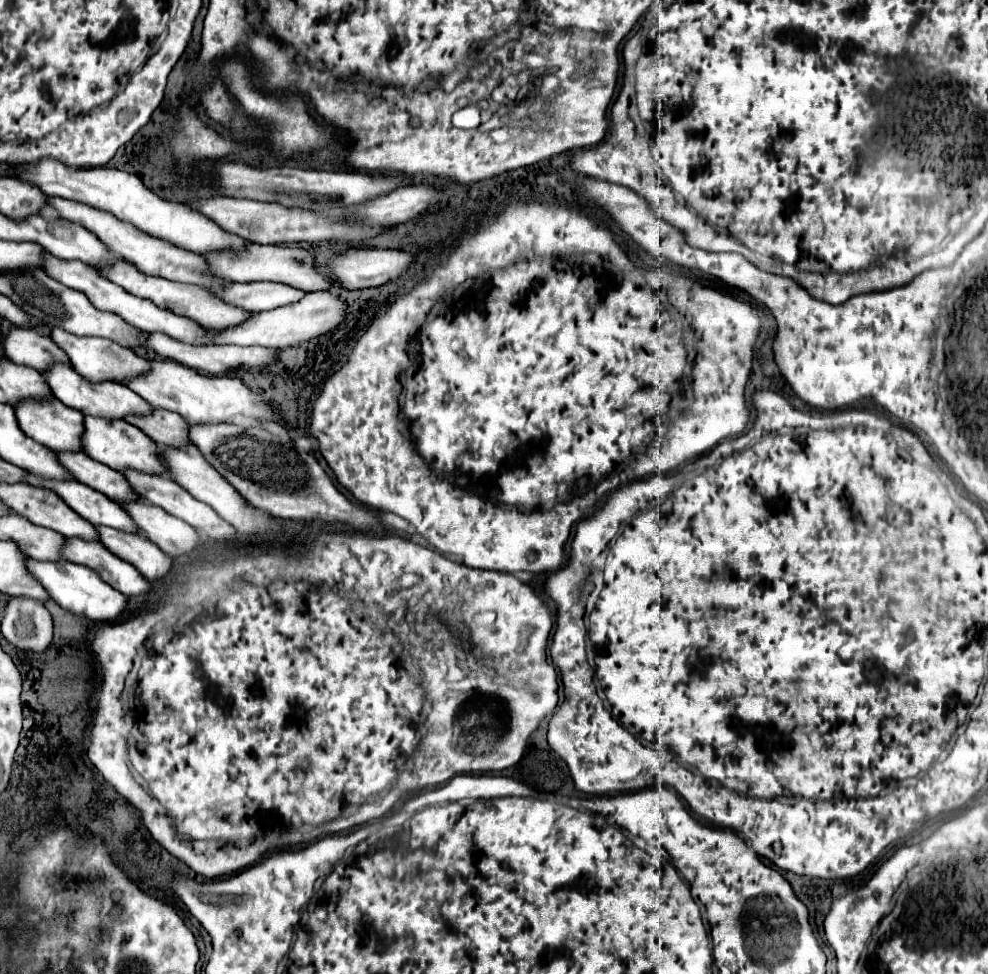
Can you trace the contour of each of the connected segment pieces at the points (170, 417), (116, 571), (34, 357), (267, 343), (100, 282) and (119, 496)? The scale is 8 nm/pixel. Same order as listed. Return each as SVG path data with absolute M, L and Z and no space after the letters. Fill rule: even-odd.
M152 409L150 415L128 415L124 417L130 425L142 429L152 441L160 445L186 445L188 429L178 413L166 409Z
M70 537L64 541L60 555L66 561L80 563L98 571L98 575L122 595L130 595L130 597L142 595L142 593L148 593L150 589L148 581L138 573L136 567L132 567L130 563L110 553L100 541Z
M12 327L8 335L2 337L2 349L10 361L34 367L38 371L44 371L54 361L70 363L66 353L50 337L40 335L36 329Z
M314 291L314 293L306 293L298 303L276 307L272 311L252 313L248 319L244 319L238 325L218 331L208 329L210 345L260 345L272 349L292 347L336 329L344 321L344 317L346 317L346 307L338 297L334 297L330 291Z
M44 251L44 255L42 255L42 269L44 269L50 277L54 277L56 281L64 283L66 287L72 287L72 289L78 289L80 293L84 293L96 309L116 313L116 315L120 315L126 323L130 323L132 327L138 327L138 329L144 331L144 333L162 331L162 333L166 333L166 335L174 337L174 339L182 339L182 343L202 345L202 343L198 343L198 331L200 331L202 327L196 325L192 319L174 315L172 311L166 311L166 309L156 307L156 305L150 303L148 299L138 299L138 297L130 295L130 293L124 291L122 287L110 283L108 279L102 279L102 275L100 275L94 267L90 267L90 265L86 265L86 263L82 263L82 261L58 259L58 257L54 257L54 255L50 255L50 253Z
M56 451L58 463L70 473L72 479L108 495L112 501L136 501L138 495L126 487L126 479L122 479L120 471L114 471L94 459L90 459L82 451Z

